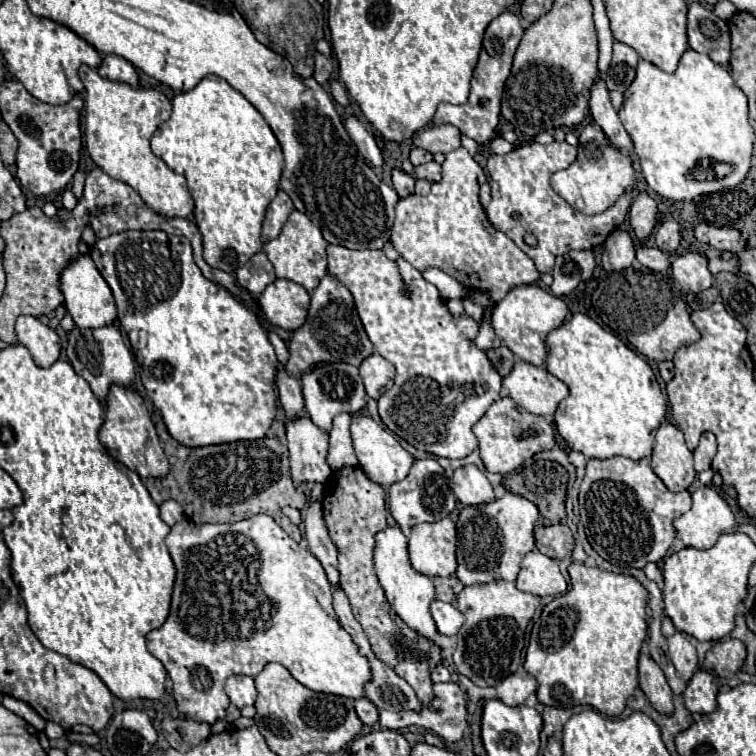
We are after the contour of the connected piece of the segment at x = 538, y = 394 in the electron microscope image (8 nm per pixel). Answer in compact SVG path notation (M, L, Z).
M516 361L502 385L520 407L544 417L554 415L556 405L568 395L568 387L550 375L544 365L536 367L526 361Z

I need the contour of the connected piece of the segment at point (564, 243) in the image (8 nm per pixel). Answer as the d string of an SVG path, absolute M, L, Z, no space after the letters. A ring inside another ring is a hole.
M526 143L514 147L506 155L490 155L488 157L488 175L492 187L492 201L486 207L488 221L506 233L520 249L526 251L534 261L540 273L548 273L554 267L554 259L558 255L568 253L570 249L592 249L606 241L606 237L618 229L632 201L632 193L624 193L610 209L600 215L584 215L578 209L570 207L560 195L556 195L550 187L550 175L558 169L566 169L576 159L576 147L564 143ZM532 233L536 237L536 245L528 245L524 237Z

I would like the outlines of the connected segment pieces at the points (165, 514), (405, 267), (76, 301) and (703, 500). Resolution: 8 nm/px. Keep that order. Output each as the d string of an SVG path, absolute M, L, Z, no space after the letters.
M164 501L160 505L160 513L162 513L162 519L168 525L174 525L176 521L182 521L184 519L184 509L176 501Z
M399 257L396 261L399 271L404 279L404 289L408 291L408 285L413 279L422 277L421 272L415 269L409 262L402 257Z
M88 255L72 257L70 263L60 273L60 289L66 299L64 305L78 327L94 329L96 325L108 325L116 319L116 305L114 305L112 291L110 291L108 283L104 281L104 277L100 275L100 271L96 269L92 257L88 257Z
M698 487L692 491L692 509L674 519L676 537L684 547L710 549L716 539L732 531L734 515L728 503L716 493L714 487Z

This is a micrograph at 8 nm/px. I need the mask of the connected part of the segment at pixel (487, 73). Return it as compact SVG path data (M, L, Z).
M508 11L498 15L486 29L478 67L474 69L474 75L472 75L472 89L470 89L468 101L464 105L440 103L430 125L432 127L454 125L460 129L462 135L468 135L478 143L490 141L496 133L498 123L500 123L500 101L502 101L502 93L504 93L504 83L506 83L508 75L511 74L512 57L516 53L516 47L518 47L522 35L524 35L524 29L516 15L512 15Z

